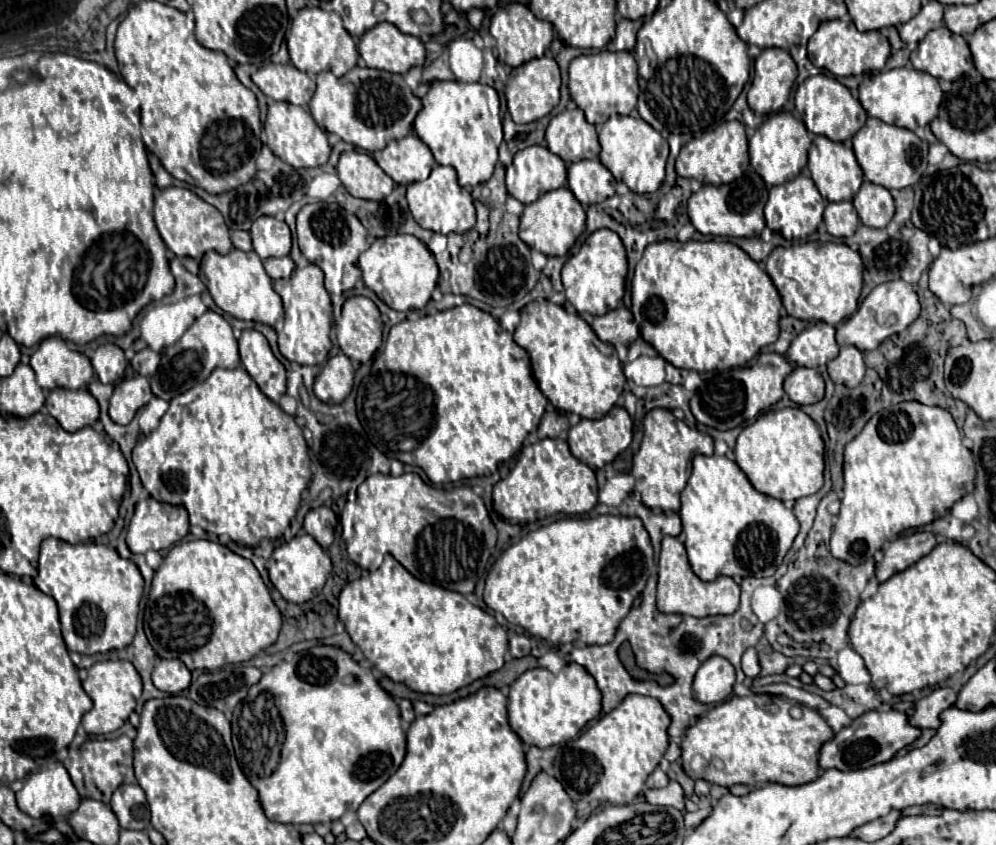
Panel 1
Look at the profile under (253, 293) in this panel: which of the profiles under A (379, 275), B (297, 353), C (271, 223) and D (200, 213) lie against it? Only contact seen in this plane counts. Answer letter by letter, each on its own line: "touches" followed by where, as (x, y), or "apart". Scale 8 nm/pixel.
A: apart
B: touches (281, 301)
C: touches (256, 254)
D: touches (217, 252)

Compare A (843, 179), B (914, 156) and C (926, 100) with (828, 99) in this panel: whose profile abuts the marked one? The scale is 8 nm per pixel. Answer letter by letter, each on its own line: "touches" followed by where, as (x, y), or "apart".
A: touches (829, 139)
B: touches (859, 129)
C: touches (863, 107)

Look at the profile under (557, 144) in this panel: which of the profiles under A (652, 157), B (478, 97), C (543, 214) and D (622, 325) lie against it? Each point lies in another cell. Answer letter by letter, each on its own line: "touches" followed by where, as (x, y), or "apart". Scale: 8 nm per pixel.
A: touches (598, 142)
B: apart
C: apart
D: apart

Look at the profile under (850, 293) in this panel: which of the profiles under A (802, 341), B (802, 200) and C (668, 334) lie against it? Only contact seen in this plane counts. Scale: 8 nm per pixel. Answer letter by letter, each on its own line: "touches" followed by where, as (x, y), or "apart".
A: touches (822, 321)
B: touches (803, 240)
C: touches (774, 286)

